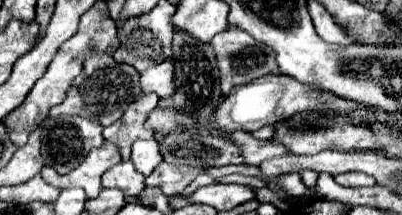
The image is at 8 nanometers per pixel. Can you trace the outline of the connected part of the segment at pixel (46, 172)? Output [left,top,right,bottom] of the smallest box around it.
[42,141,122,197]

